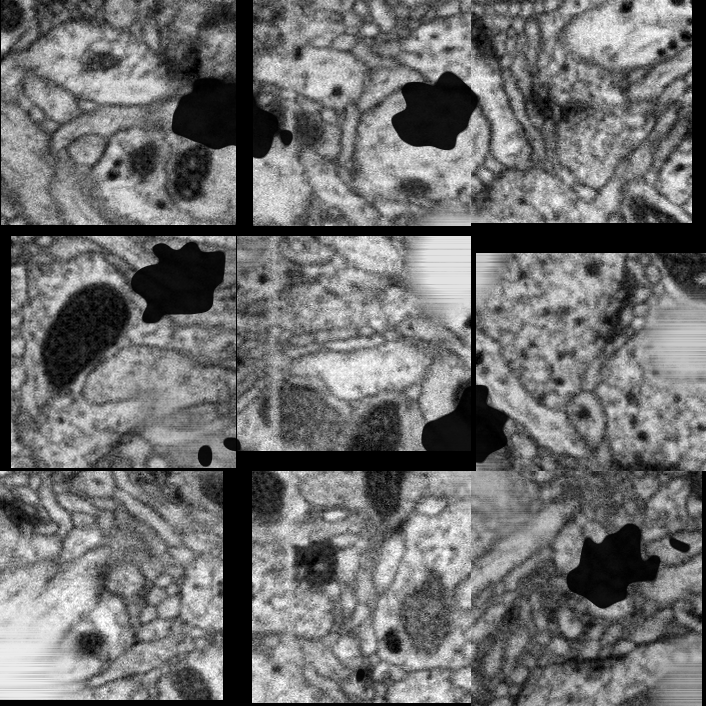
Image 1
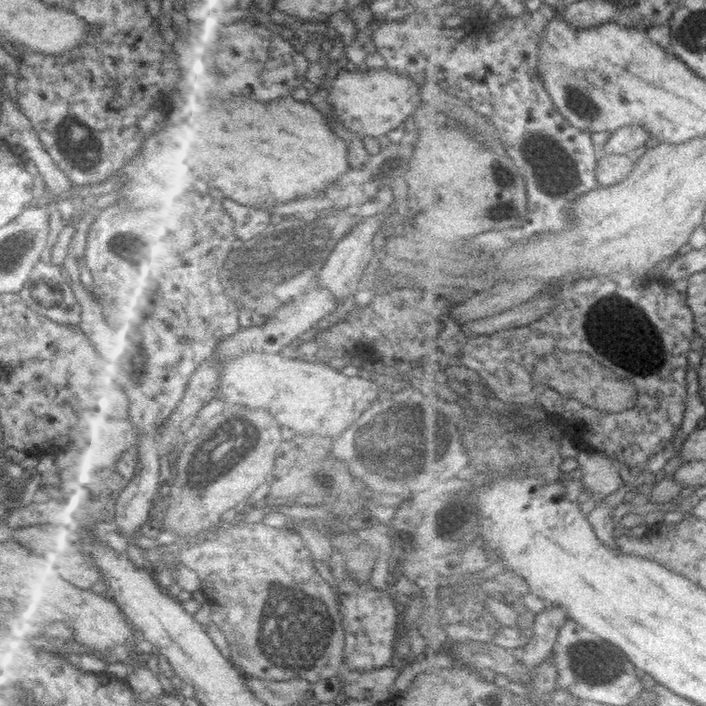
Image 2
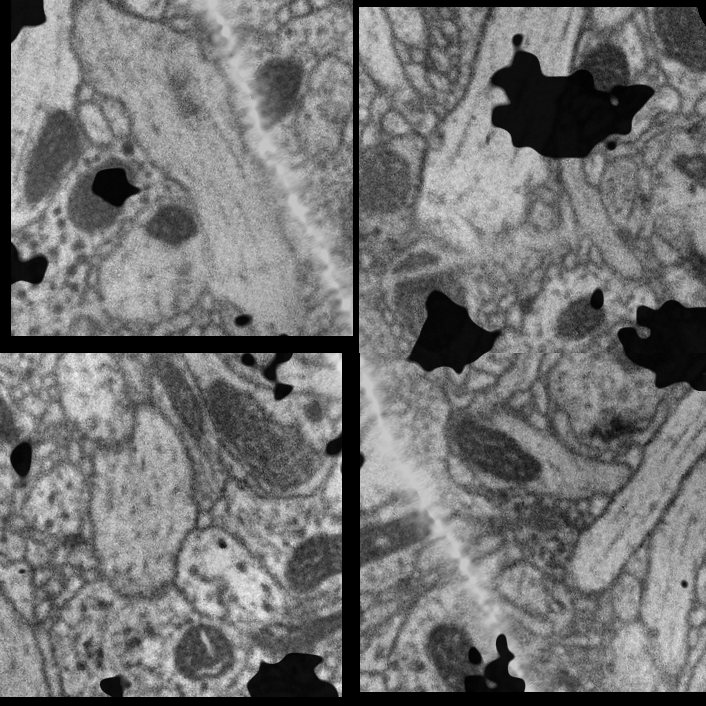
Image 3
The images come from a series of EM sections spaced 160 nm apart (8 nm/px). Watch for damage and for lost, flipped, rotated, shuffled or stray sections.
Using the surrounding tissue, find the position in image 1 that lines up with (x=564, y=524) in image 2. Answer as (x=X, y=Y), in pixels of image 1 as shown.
(x=125, y=509)

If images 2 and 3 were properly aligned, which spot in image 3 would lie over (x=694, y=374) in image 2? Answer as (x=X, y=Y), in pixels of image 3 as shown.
(x=299, y=6)

